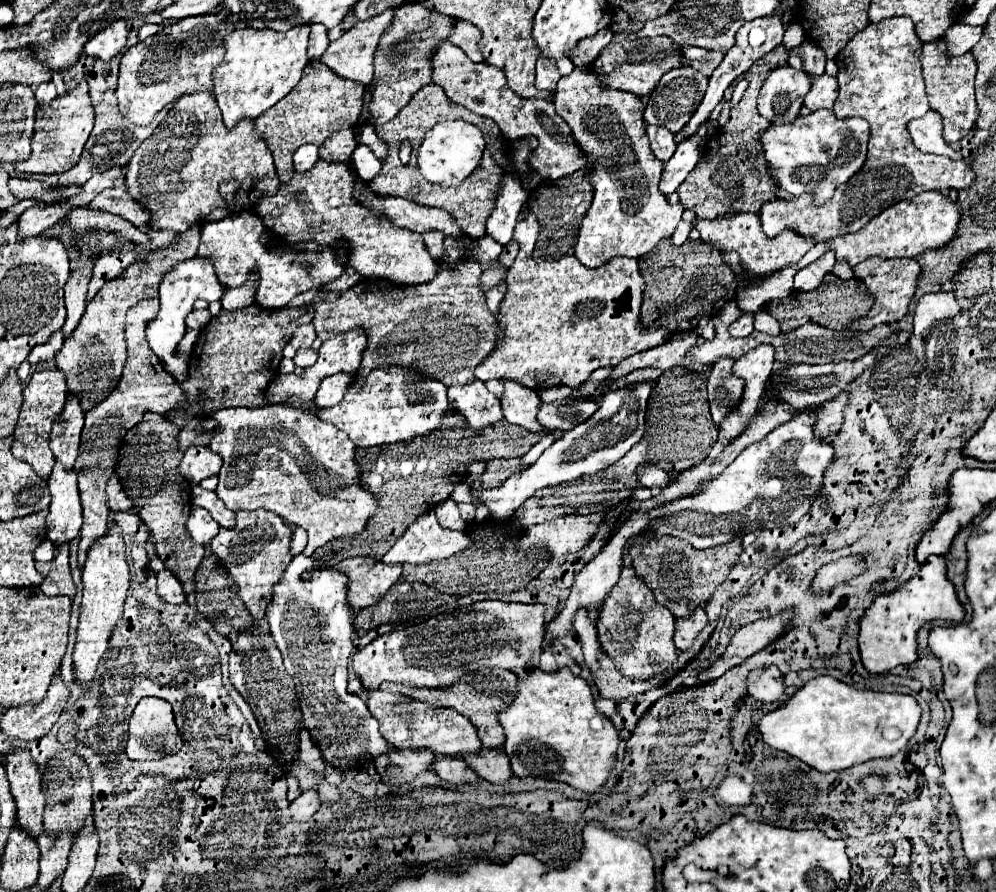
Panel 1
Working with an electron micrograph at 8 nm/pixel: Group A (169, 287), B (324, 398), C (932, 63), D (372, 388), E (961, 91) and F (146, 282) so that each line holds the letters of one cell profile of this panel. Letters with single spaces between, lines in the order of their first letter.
A
B
C E
D
F

